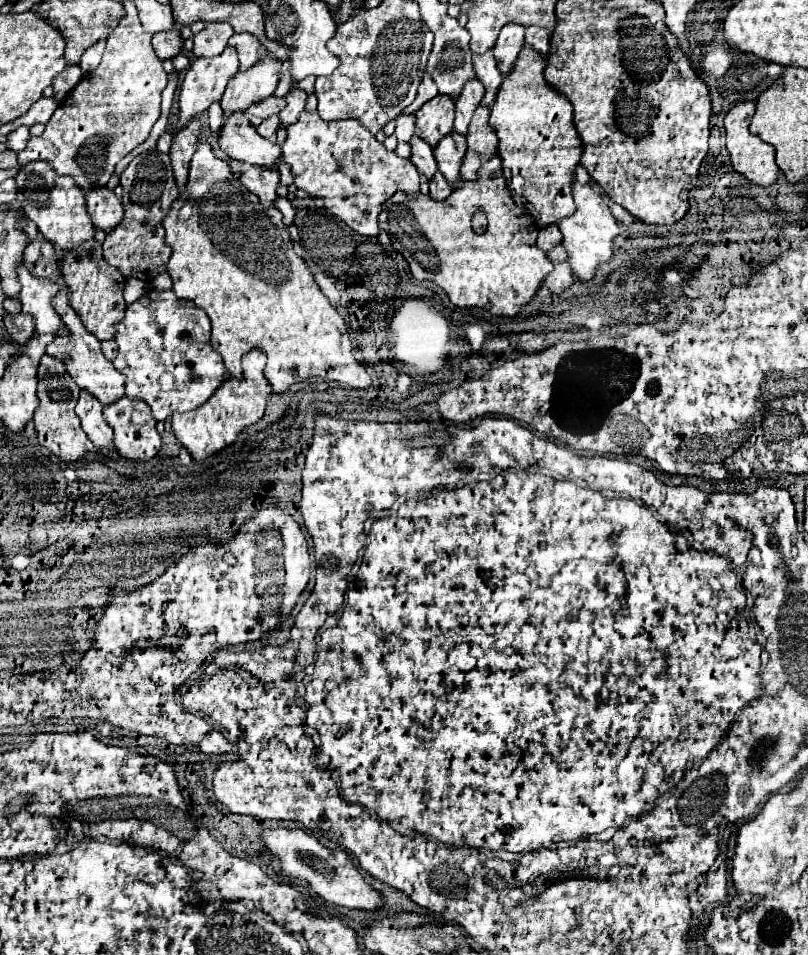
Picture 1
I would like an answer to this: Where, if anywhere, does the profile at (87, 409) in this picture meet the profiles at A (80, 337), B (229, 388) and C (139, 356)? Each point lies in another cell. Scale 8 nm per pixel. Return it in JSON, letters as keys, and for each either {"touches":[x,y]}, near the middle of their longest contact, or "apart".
{"A":{"touches":[93,396]},"B":"apart","C":"apart"}

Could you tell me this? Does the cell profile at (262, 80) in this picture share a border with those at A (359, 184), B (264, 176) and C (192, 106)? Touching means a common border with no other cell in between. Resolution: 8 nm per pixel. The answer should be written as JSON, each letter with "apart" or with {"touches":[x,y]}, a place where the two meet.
{"A":"apart","B":"apart","C":{"touches":[227,84]}}

